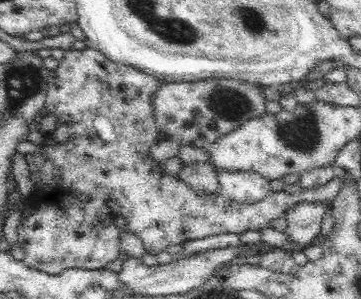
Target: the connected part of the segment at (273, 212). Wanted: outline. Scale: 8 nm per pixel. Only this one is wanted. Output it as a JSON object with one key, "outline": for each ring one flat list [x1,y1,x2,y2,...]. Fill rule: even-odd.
{"outline":[[85,47,66,50,58,67,50,70,47,83,44,109,47,115,55,117,56,124,55,129,39,144,42,154,21,155,27,163,33,189,25,199,30,212,19,225,17,244,24,251,22,261,25,265,49,275,57,275,71,268,100,270,121,255,122,230,115,225,116,215,107,206,109,199,117,200,121,207,120,213,128,224,127,229,141,238,147,253,157,255,165,251,165,247,175,243,222,233,242,234,270,227,275,219,286,219,287,211,298,203,331,203,339,189,341,177,335,177,323,187,305,189,294,194,271,190,261,201,252,204,235,203,221,193,217,197,206,197,202,193,195,193,179,178,163,176,159,172,161,166,156,166,149,159,150,147,165,139,165,135,158,131,153,121,150,101,150,95,162,83,161,80,129,66,113,63,97,48],[97,116,108,117,111,121,116,135,112,145,102,140,93,127,93,119]]}

